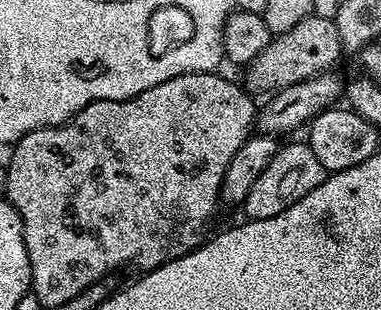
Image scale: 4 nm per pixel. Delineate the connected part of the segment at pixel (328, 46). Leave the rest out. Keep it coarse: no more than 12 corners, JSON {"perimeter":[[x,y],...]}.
{"perimeter":[[311,16],[245,67],[247,91],[277,92],[333,71],[344,43]]}

